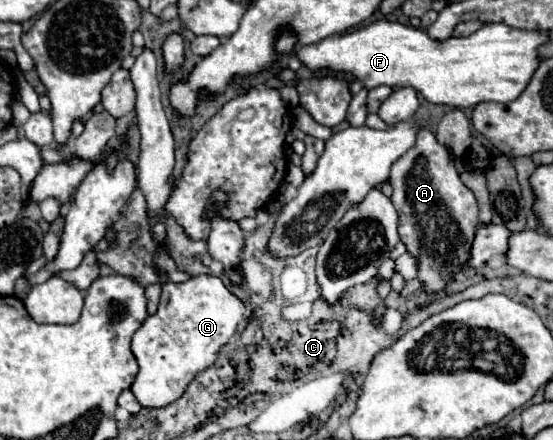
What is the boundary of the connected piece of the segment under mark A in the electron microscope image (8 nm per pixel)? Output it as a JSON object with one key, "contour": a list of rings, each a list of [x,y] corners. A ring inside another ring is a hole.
{"contour":[[[428,129],[418,131],[416,145],[406,151],[402,159],[394,161],[390,185],[394,187],[392,203],[398,211],[400,239],[420,263],[418,279],[426,291],[440,291],[468,259],[474,227],[478,223],[474,193],[460,181],[448,149],[442,147]]]}

